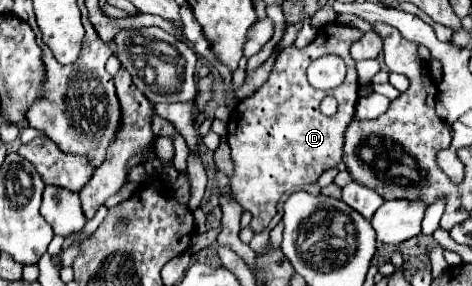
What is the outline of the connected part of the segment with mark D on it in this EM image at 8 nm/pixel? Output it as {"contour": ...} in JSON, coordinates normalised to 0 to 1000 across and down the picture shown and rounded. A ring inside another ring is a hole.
{"contour":[[[699,80],[678,94],[669,136],[644,164],[606,164],[593,178],[585,227],[568,283],[534,332],[513,346],[487,402],[483,430],[483,500],[496,563],[496,612],[487,626],[496,696],[534,745],[530,794],[538,815],[568,794],[572,766],[585,752],[585,717],[593,689],[610,668],[631,668],[631,654],[669,633],[682,598],[712,584],[725,563],[725,486],[733,444],[750,416],[750,374],[758,353],[758,262],[750,206],[742,206],[742,157],[758,143],[771,115],[746,87]],[[712,185],[737,227],[737,262],[720,304],[699,318],[665,311],[648,276],[648,241],[661,206]],[[691,332],[708,332],[716,353],[716,388],[703,409],[678,395],[678,353]]]}

